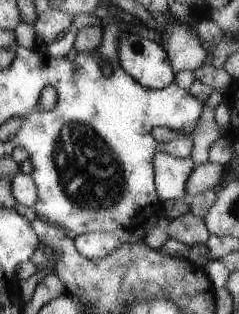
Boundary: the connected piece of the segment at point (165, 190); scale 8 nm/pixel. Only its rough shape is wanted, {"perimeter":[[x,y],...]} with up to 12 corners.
{"perimeter":[[161,151],[152,164],[160,202],[185,199],[196,164]]}

